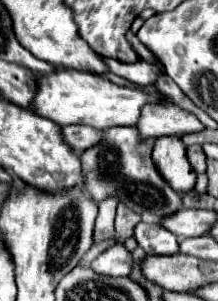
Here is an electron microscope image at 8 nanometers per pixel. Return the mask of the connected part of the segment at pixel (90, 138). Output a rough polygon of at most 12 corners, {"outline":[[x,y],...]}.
{"outline":[[62,128],[66,142],[84,152],[102,140],[104,130]]}

